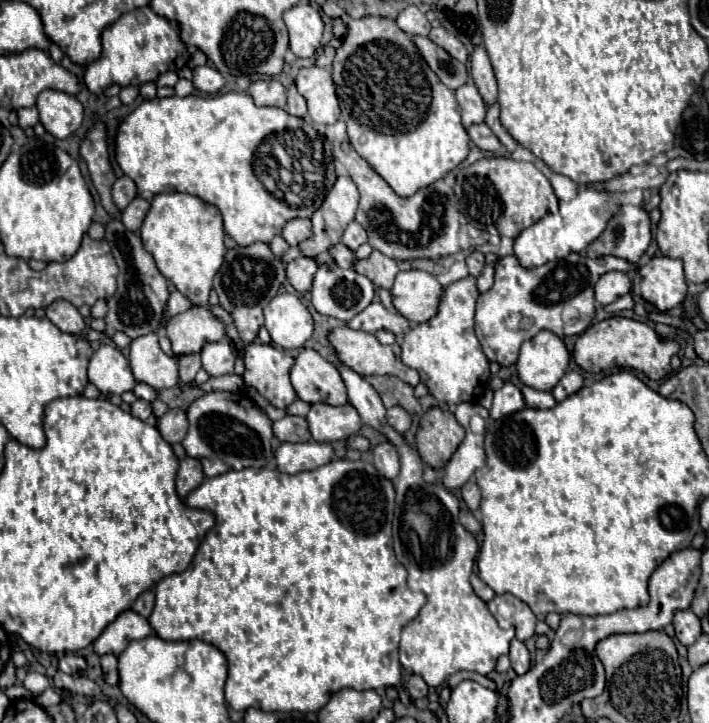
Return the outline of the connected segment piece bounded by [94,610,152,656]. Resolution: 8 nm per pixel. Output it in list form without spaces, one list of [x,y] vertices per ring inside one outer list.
[[[124,610],[112,624],[108,624],[102,636],[98,636],[98,640],[94,642],[94,650],[100,656],[108,652],[118,656],[118,652],[122,652],[126,644],[130,644],[132,640],[142,640],[150,634],[152,634],[152,626],[144,616],[140,616],[134,610]]]

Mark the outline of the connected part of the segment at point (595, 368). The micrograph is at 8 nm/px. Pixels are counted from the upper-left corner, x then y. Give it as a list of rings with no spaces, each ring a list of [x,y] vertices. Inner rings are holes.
[[[608,318],[592,324],[586,332],[582,332],[574,346],[574,360],[586,372],[604,372],[614,368],[634,368],[644,372],[650,380],[666,378],[670,368],[670,358],[678,352],[678,344],[674,340],[664,340],[650,326],[630,318]]]

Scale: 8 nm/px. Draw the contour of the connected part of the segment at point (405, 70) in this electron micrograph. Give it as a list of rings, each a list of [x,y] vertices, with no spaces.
[[[344,16],[344,24],[348,26],[348,32],[346,36],[342,36],[342,46],[336,50],[336,56],[334,56],[334,64],[332,64],[332,80],[336,84],[336,94],[338,94],[338,100],[340,100],[340,108],[342,108],[342,120],[346,122],[346,128],[348,128],[348,138],[350,138],[350,144],[354,146],[354,150],[390,184],[390,188],[398,194],[398,196],[412,196],[418,188],[424,188],[424,186],[430,186],[434,180],[440,180],[442,176],[446,176],[452,168],[456,168],[468,154],[468,134],[466,130],[462,128],[460,124],[460,106],[456,102],[456,96],[450,88],[446,88],[438,76],[430,70],[430,66],[424,62],[422,54],[418,52],[414,40],[402,32],[394,20],[388,20],[388,18],[380,18],[380,16],[364,16],[364,18],[350,18],[350,16]]]

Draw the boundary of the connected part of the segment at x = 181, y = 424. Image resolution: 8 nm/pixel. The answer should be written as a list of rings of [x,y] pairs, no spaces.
[[[180,408],[168,410],[160,420],[158,420],[158,430],[162,434],[162,438],[168,444],[176,444],[182,442],[182,438],[186,436],[186,414]]]

